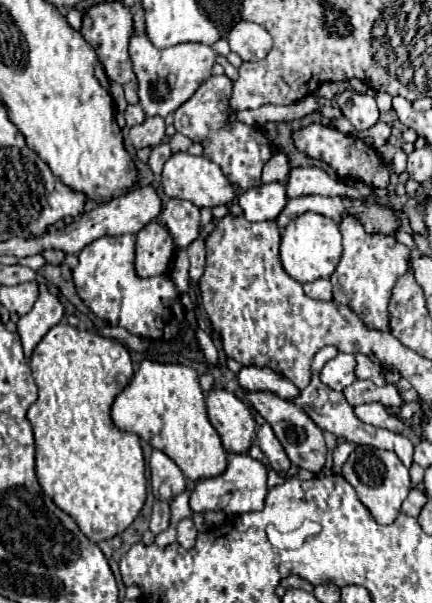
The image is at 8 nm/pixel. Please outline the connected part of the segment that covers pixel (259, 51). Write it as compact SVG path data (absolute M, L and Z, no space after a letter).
M238 21L228 33L228 41L230 49L238 53L244 61L260 61L272 49L270 33L250 21Z

